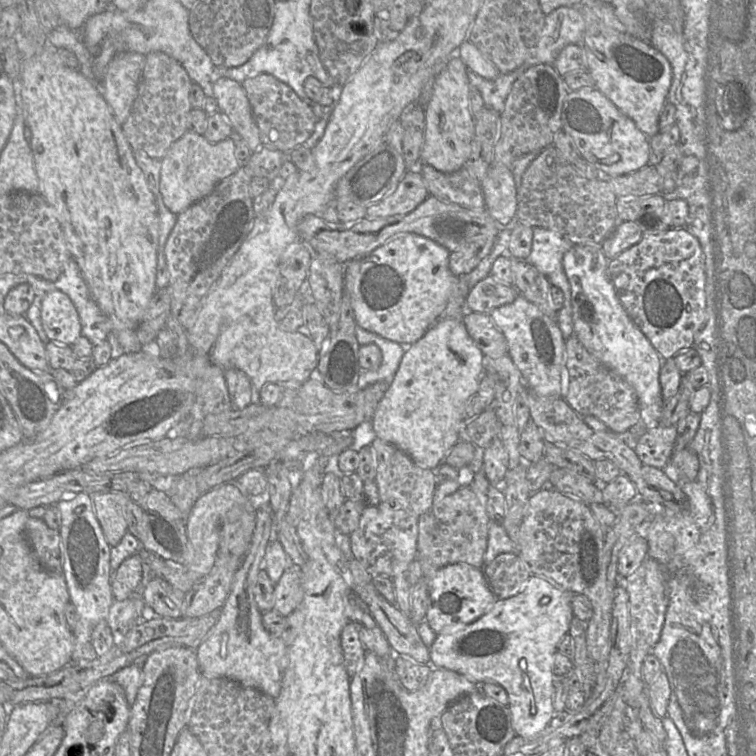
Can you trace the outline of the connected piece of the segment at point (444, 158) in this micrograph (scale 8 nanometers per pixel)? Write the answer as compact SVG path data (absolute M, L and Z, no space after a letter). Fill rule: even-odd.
M458 54L452 55L435 78L431 98L425 106L425 136L420 163L428 164L444 173L464 167L472 150L475 121L470 110L471 85L467 72L468 68Z

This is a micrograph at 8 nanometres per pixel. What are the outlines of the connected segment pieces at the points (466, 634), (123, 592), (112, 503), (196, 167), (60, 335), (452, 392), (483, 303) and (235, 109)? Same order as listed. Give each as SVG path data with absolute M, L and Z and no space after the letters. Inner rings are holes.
M531 575L519 593L507 599L496 599L489 610L473 623L447 627L437 634L429 648L430 660L435 666L455 671L477 685L496 682L503 686L508 694L508 706L516 735L537 735L556 714L553 707L555 684L552 669L557 645L568 634L571 621L575 617L571 597L570 592L549 578Z
M138 553L125 559L111 579L114 602L132 597L141 587L142 560Z
M124 492L90 494L95 515L111 547L116 546L127 530Z
M187 131L175 141L162 159L160 192L166 207L175 215L206 197L221 181L233 175L241 166L235 156L235 142L231 137L212 143L204 135Z
M60 290L48 292L41 305L41 322L50 341L72 346L81 336L79 314L70 297Z
M463 313L456 317L438 319L417 342L406 346L399 367L384 396L379 401L372 419L372 431L376 437L406 453L419 466L433 471L439 467L451 448L460 440L461 436L464 436L461 431L464 408L469 399L477 394L481 377L484 374L483 353L468 334L462 316Z
M489 275L470 289L465 305L473 312L489 314L497 307L512 303L519 294L513 285Z
M221 77L213 83L213 96L218 102L219 111L247 143L251 152L263 146L258 125L253 117L246 92L241 83Z

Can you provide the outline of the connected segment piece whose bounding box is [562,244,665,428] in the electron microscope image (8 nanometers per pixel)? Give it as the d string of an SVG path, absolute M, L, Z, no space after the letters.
M575 244L563 256L563 268L571 288L573 334L598 361L634 388L640 419L649 428L658 424L665 403L659 381L664 360L618 299L608 276L608 261L599 244Z

